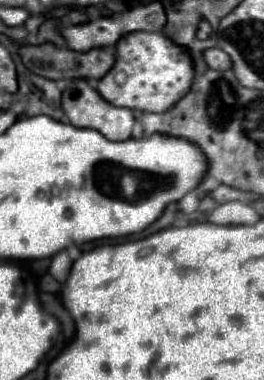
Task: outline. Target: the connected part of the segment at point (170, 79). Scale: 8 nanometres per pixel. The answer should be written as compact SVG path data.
M134 31L116 43L116 63L97 85L97 90L112 105L164 113L172 109L188 91L194 79L194 63L190 53L172 43L166 35L154 31Z

